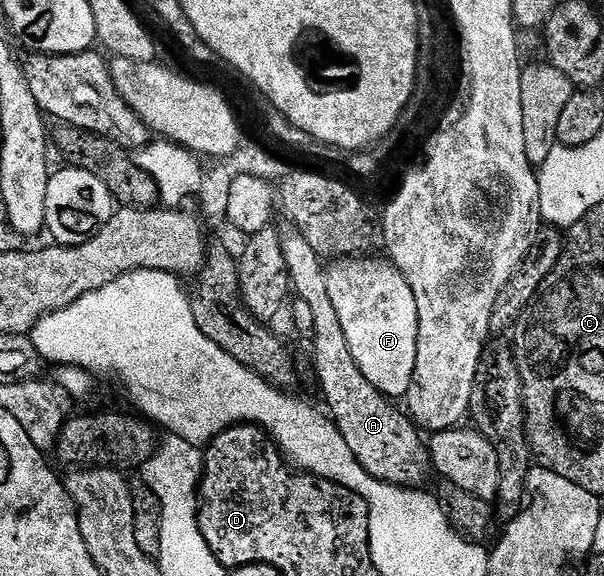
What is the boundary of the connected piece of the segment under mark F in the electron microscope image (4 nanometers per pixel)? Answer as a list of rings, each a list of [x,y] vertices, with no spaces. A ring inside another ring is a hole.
[[[353,256],[333,261],[327,267],[330,300],[334,303],[334,312],[338,312],[338,321],[342,324],[342,332],[346,332],[346,344],[350,344],[350,352],[354,356],[354,360],[358,364],[362,376],[366,376],[366,380],[370,380],[370,384],[374,384],[377,392],[384,395],[385,398],[389,400],[397,400],[396,398],[403,399],[407,395],[410,384],[412,383],[416,353],[418,352],[418,304],[414,304],[414,292],[410,288],[410,284],[406,284],[406,280],[399,268],[392,265],[387,257],[376,257],[380,256]]]

